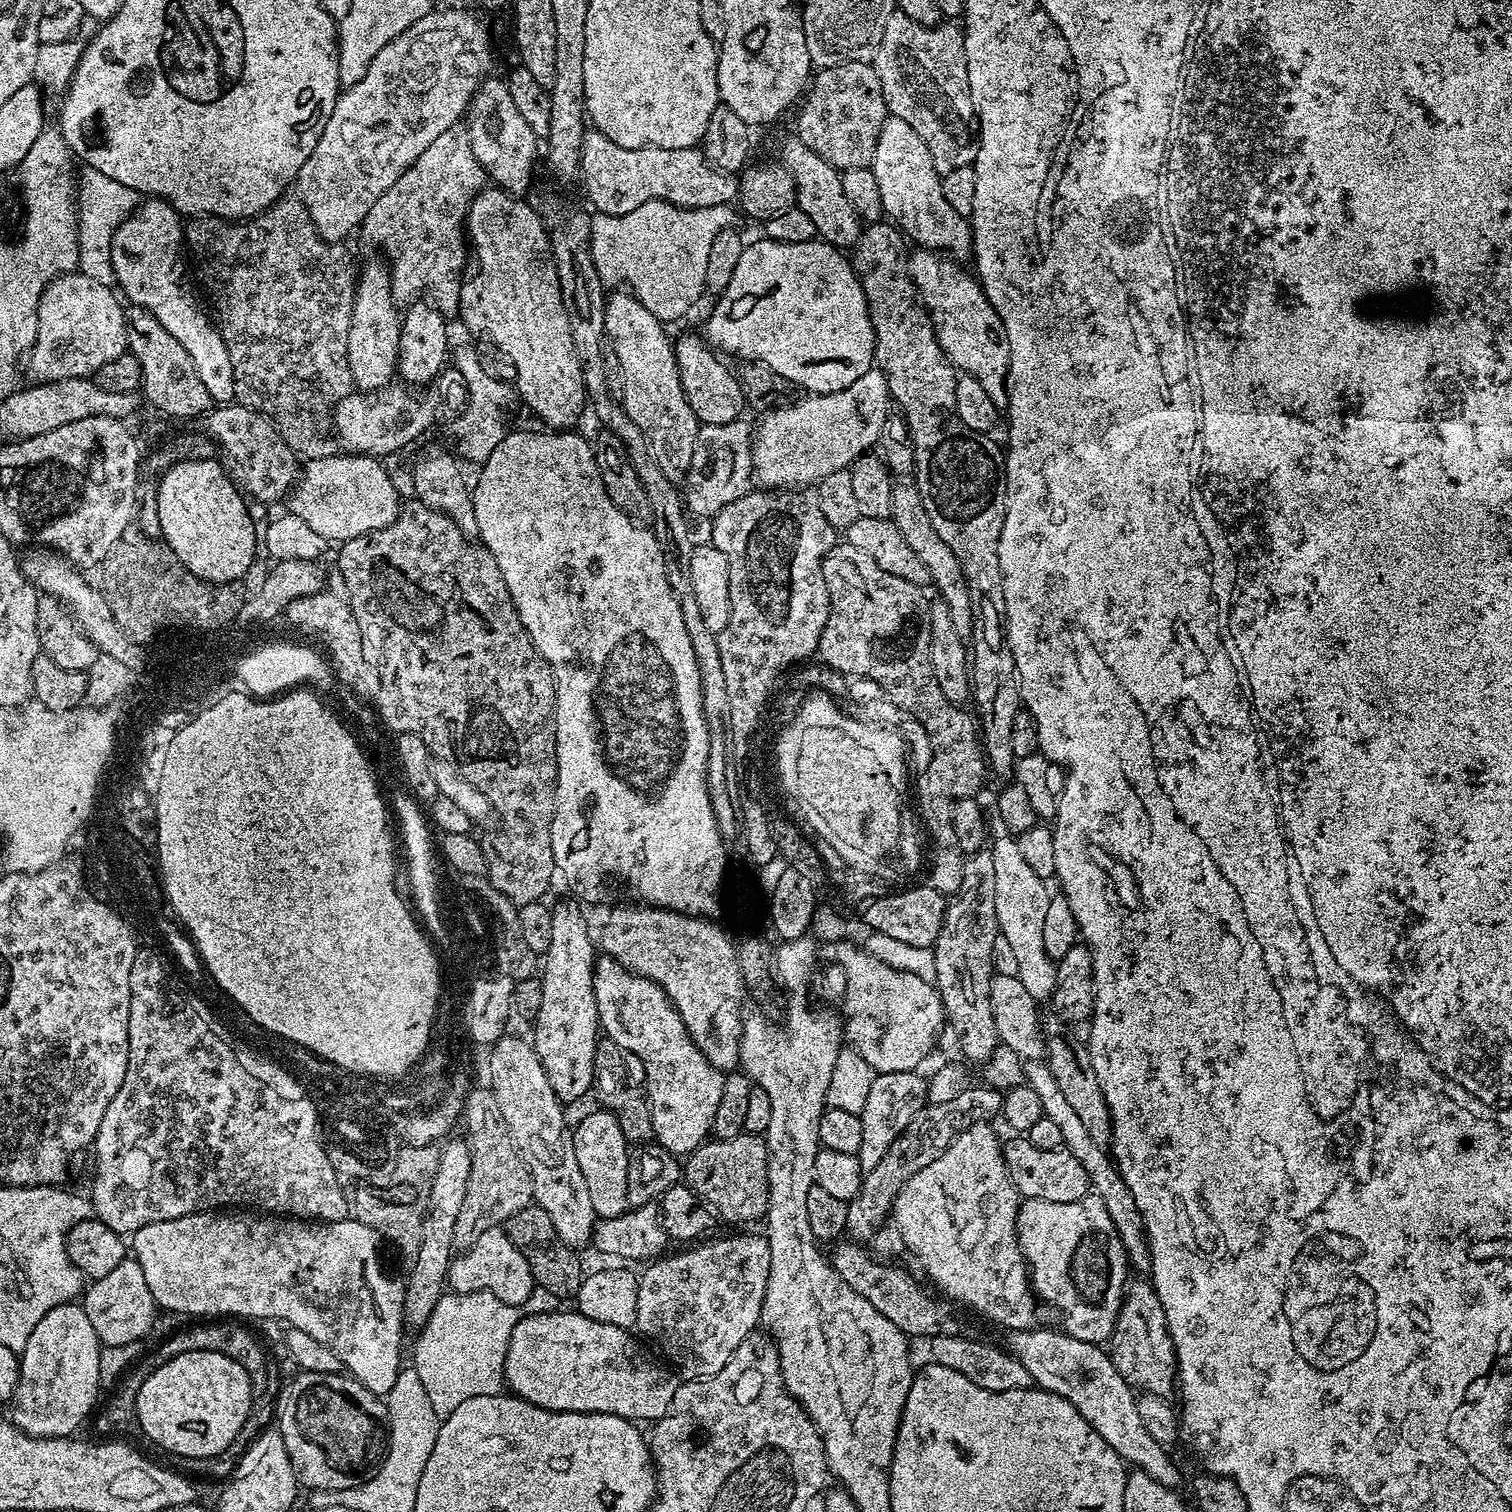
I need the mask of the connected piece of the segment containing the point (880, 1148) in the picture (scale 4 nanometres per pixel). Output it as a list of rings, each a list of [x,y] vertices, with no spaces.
[[[885,1072],[879,1073],[874,1085],[870,1088],[870,1095],[866,1106],[860,1113],[863,1126],[863,1145],[858,1153],[861,1167],[868,1171],[882,1160],[890,1146],[896,1141],[906,1126],[920,1113],[928,1102],[928,1082],[921,1073],[915,1072]]]

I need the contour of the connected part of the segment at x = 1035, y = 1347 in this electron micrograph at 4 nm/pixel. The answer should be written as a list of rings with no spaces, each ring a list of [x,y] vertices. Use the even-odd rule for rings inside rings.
[[[1052,1328],[1031,1329],[1032,1335],[1032,1382],[1045,1392],[1053,1392],[1066,1398],[1090,1422],[1108,1445],[1124,1459],[1125,1465],[1135,1466],[1139,1471],[1150,1474],[1158,1482],[1169,1486],[1179,1485],[1180,1472],[1176,1464],[1167,1456],[1165,1445],[1159,1444],[1150,1436],[1138,1414],[1137,1393],[1118,1374],[1109,1353],[1099,1344],[1082,1342],[1063,1330]]]

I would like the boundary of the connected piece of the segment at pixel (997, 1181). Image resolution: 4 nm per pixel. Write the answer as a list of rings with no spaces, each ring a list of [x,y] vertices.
[[[984,1122],[971,1124],[971,1126],[944,1151],[942,1158],[930,1162],[930,1166],[926,1166],[926,1170],[918,1170],[918,1174],[914,1174],[914,1178],[910,1178],[910,1182],[904,1184],[904,1189],[898,1194],[894,1209],[894,1222],[898,1226],[902,1226],[902,1238],[904,1239],[905,1249],[907,1249],[909,1253],[913,1252],[913,1254],[916,1255],[916,1260],[924,1267],[925,1274],[941,1288],[939,1291],[943,1293],[949,1301],[955,1302],[957,1305],[959,1305],[958,1303],[969,1304],[974,1311],[981,1312],[986,1319],[993,1320],[994,1323],[1001,1324],[1004,1328],[1025,1328],[1025,1330],[1028,1330],[1037,1323],[1036,1304],[1038,1305],[1038,1300],[1034,1295],[1034,1288],[1030,1283],[1030,1268],[1025,1261],[1022,1240],[1018,1235],[1018,1221],[1021,1219],[1021,1216],[1022,1197],[1014,1186],[1014,1182],[1008,1176],[1008,1167],[1004,1161],[1001,1137],[996,1137],[996,1132],[992,1129],[992,1126]]]

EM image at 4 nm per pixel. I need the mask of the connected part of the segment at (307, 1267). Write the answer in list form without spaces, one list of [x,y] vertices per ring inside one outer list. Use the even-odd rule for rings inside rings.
[[[213,1210],[211,1212],[195,1212],[182,1218],[163,1220],[153,1224],[144,1224],[137,1232],[131,1233],[130,1248],[134,1251],[135,1260],[142,1266],[142,1274],[146,1274],[146,1286],[150,1286],[150,1294],[155,1298],[161,1309],[169,1308],[172,1312],[185,1312],[188,1316],[269,1316],[280,1318],[288,1328],[306,1330],[306,1334],[314,1334],[322,1346],[330,1346],[338,1354],[341,1365],[350,1373],[353,1380],[362,1386],[369,1388],[378,1398],[387,1397],[390,1386],[398,1378],[402,1361],[400,1361],[400,1343],[404,1340],[406,1321],[403,1312],[403,1298],[400,1297],[400,1289],[393,1284],[392,1276],[382,1270],[382,1263],[373,1255],[374,1240],[377,1235],[370,1226],[355,1218],[347,1220],[330,1220],[327,1222],[309,1222],[303,1218],[281,1218],[276,1214],[252,1214],[256,1216],[231,1216],[228,1210]],[[386,1278],[386,1300],[380,1300],[384,1296],[374,1294],[374,1286],[378,1280]],[[386,1302],[386,1308],[380,1308],[378,1304]]]

